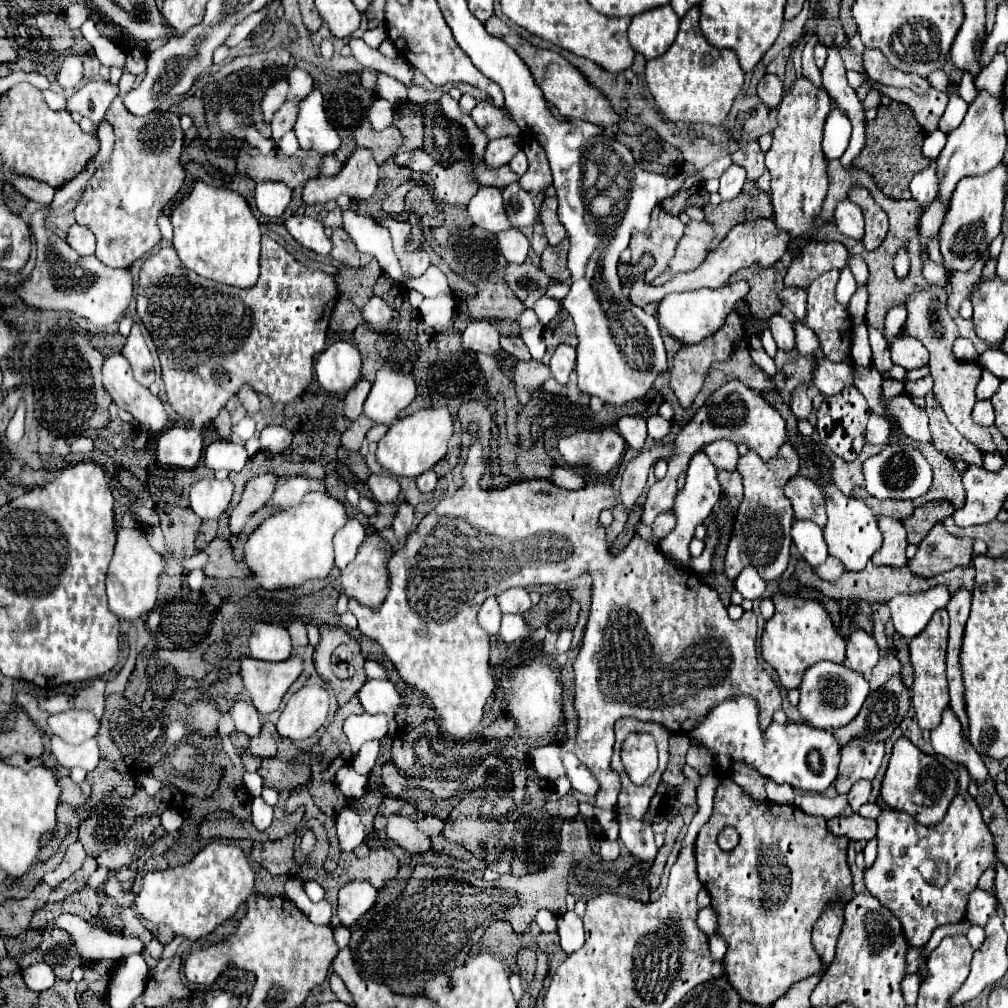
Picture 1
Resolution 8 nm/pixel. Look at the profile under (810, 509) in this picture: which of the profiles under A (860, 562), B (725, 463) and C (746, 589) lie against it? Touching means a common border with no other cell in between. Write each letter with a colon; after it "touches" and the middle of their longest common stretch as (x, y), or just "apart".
A: touches (825, 507)
B: apart
C: apart

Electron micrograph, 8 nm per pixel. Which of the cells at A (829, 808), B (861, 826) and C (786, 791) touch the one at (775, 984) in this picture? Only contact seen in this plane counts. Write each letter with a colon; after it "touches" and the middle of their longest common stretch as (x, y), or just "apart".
A: touches (809, 814)
B: touches (835, 834)
C: touches (780, 804)

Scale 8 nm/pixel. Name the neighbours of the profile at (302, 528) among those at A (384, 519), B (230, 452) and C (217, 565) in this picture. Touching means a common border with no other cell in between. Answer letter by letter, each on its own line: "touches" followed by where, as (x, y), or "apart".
A: apart
B: apart
C: touches (247, 567)

